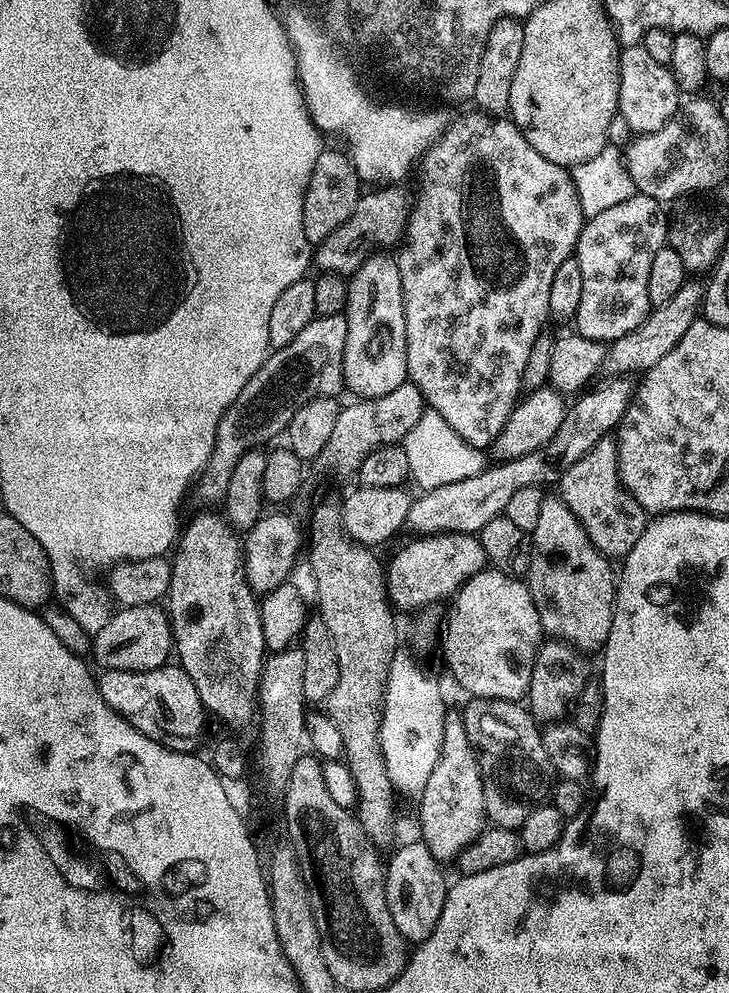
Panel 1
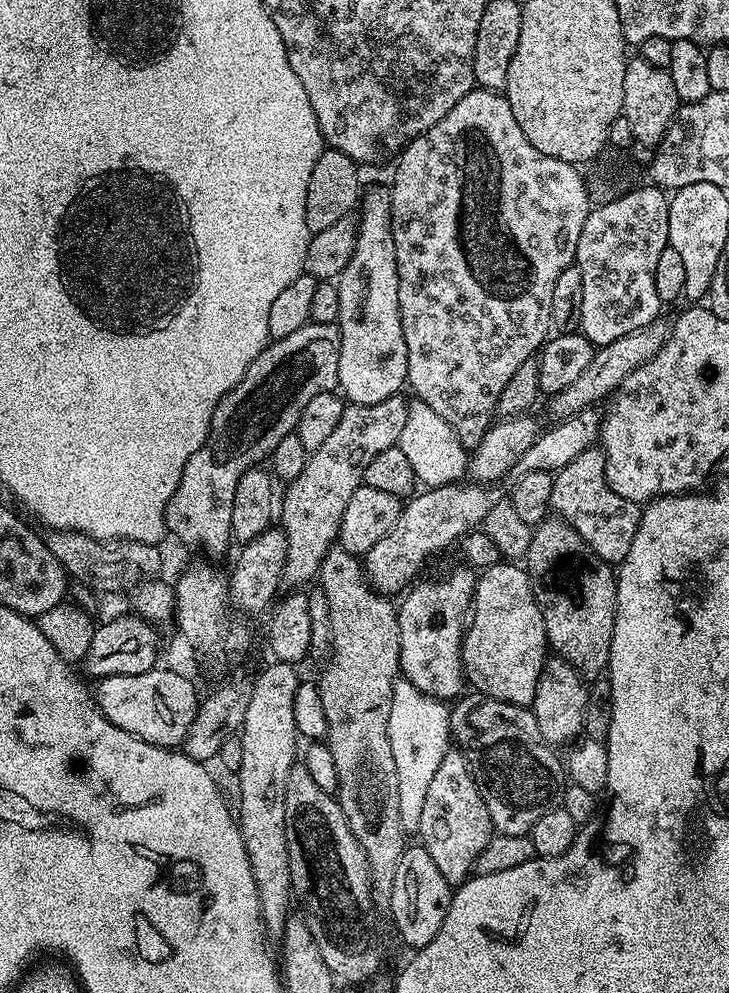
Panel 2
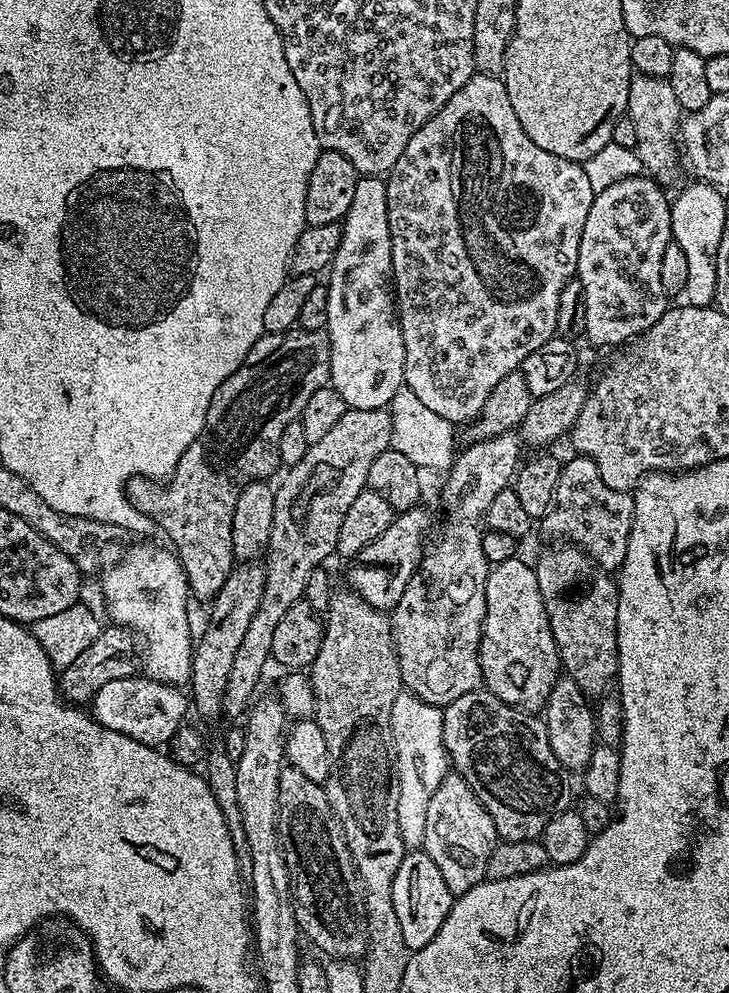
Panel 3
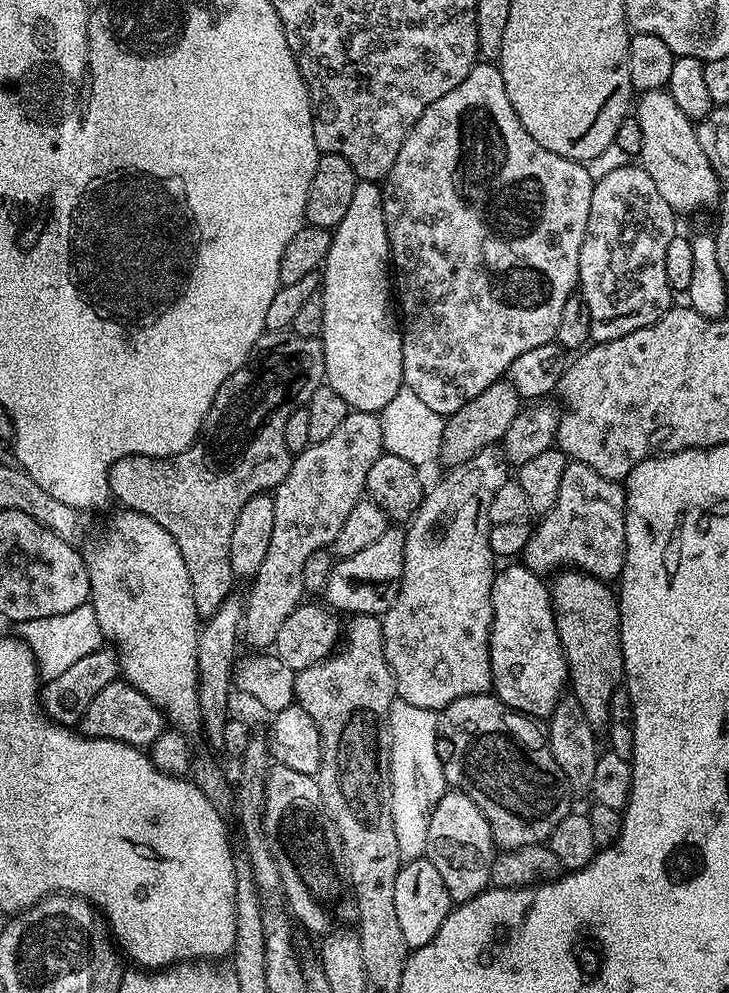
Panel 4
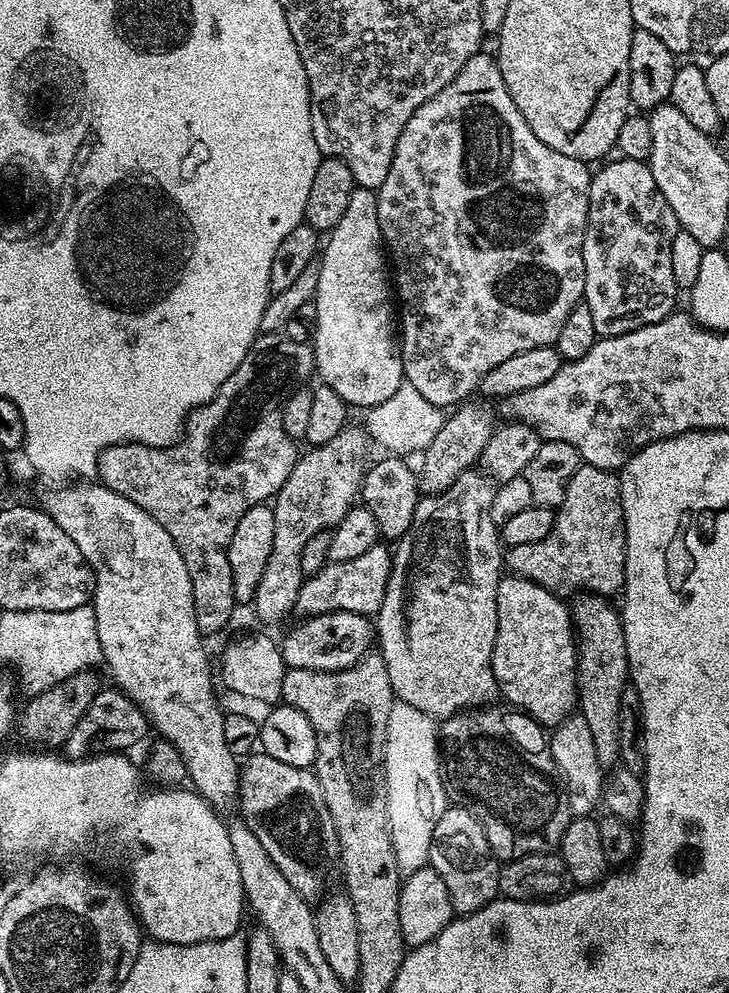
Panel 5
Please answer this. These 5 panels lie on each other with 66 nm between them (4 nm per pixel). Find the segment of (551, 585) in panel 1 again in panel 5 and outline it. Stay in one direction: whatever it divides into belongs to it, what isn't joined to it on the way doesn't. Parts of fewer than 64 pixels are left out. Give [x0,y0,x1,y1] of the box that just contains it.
[570,594,630,766]

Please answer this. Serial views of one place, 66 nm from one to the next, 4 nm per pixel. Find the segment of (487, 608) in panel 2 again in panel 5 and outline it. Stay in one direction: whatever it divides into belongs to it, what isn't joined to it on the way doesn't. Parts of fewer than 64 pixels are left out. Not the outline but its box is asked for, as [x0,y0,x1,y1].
[492,575,578,726]

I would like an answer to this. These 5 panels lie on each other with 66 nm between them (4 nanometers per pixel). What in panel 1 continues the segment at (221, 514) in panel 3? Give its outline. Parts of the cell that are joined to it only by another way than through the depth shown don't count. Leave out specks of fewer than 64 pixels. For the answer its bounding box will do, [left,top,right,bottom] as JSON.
[194,314,346,506]

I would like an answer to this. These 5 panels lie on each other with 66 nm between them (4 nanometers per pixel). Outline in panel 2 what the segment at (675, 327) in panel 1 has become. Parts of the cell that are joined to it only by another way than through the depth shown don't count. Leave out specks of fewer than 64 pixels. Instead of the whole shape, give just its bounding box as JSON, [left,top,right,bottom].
[547,318,669,422]

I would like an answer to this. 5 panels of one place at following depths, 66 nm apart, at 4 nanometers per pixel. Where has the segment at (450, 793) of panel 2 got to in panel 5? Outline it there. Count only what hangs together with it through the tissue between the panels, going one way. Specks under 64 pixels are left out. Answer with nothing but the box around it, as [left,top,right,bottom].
[428,806,501,916]

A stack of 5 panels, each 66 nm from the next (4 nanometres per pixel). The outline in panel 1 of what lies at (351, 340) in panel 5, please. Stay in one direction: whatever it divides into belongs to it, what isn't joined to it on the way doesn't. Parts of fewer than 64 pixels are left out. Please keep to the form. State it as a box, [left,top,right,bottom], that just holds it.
[343,254,408,398]

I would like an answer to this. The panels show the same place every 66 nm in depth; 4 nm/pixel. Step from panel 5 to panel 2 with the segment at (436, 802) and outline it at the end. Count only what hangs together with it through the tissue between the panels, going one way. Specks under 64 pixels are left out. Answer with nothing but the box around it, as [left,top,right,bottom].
[388,679,450,833]

